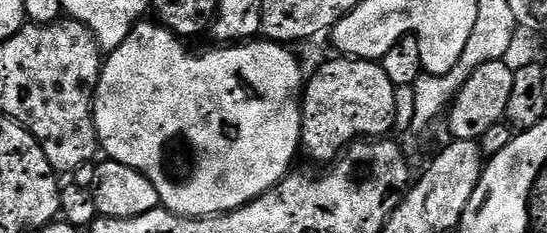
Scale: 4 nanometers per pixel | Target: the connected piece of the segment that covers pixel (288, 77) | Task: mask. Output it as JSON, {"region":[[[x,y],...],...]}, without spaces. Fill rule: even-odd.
{"region":[[[151,19],[140,20],[135,28],[129,31],[125,43],[121,47],[110,50],[106,54],[103,70],[95,88],[95,130],[99,136],[102,152],[110,160],[125,163],[125,167],[133,167],[157,187],[160,206],[173,211],[182,217],[216,217],[219,213],[231,213],[257,199],[265,191],[269,191],[282,177],[292,172],[295,152],[298,154],[303,140],[303,110],[301,97],[305,88],[305,73],[299,66],[292,50],[278,41],[252,39],[246,43],[228,44],[226,47],[212,47],[198,57],[187,50],[188,42],[175,33],[169,32],[164,25]]]}

